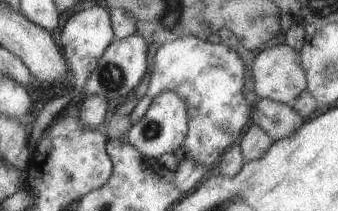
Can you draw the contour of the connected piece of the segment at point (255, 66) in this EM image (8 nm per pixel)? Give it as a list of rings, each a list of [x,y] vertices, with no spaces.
[[[285,43],[257,51],[252,61],[251,75],[259,99],[267,98],[292,106],[294,99],[306,88],[306,77],[299,54]]]

